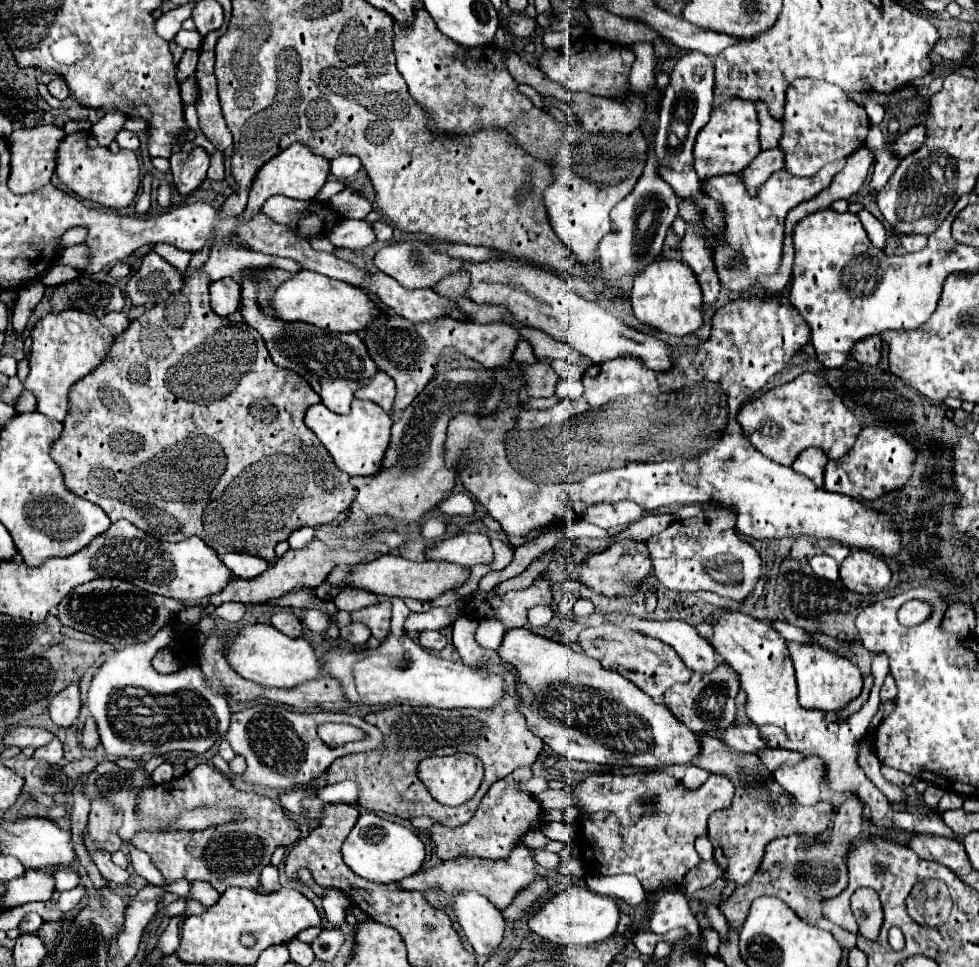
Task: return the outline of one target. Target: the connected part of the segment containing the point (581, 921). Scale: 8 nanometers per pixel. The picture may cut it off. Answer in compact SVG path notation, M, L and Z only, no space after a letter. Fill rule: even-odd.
M571 885L569 889L555 893L531 919L529 929L543 937L545 941L557 943L557 945L597 945L605 939L611 939L619 923L619 909L611 897L597 895L589 891L587 887Z

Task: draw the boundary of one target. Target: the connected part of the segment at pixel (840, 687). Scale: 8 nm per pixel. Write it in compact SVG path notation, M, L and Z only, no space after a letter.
M789 643L791 659L797 673L799 703L805 709L823 709L823 711L841 711L861 693L861 671L847 657L829 651L819 645L801 645Z

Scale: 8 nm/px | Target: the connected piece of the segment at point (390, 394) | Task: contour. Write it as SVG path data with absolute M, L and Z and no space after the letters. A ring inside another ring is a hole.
M375 373L373 381L361 389L357 389L355 397L359 399L369 399L373 403L377 403L379 407L383 407L387 413L391 413L393 409L393 397L395 397L395 385L393 379L387 373Z

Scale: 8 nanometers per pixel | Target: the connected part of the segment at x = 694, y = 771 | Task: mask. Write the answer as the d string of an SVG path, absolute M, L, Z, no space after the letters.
M691 766L687 769L682 782L685 783L687 789L697 789L701 787L701 783L705 783L709 779L709 771L707 769L701 769L701 767Z

